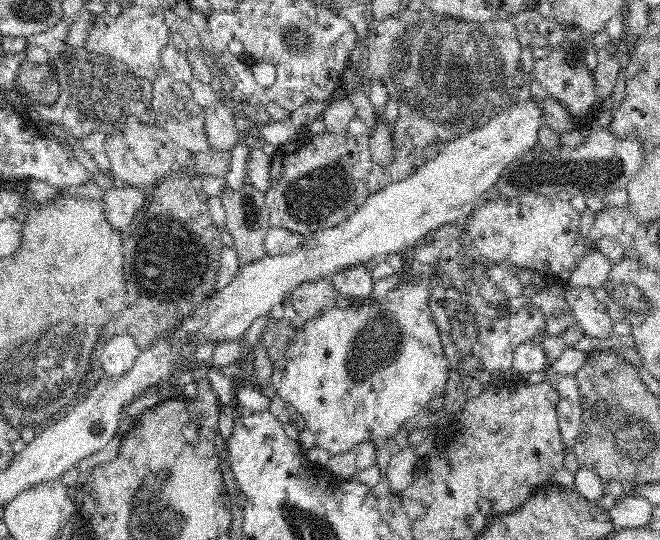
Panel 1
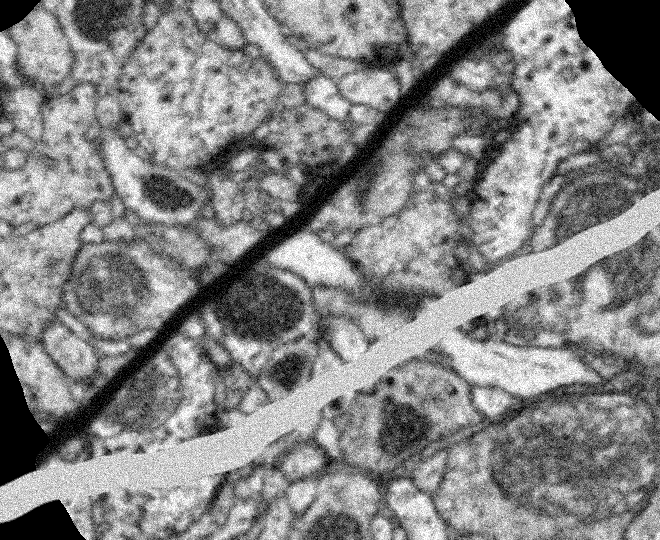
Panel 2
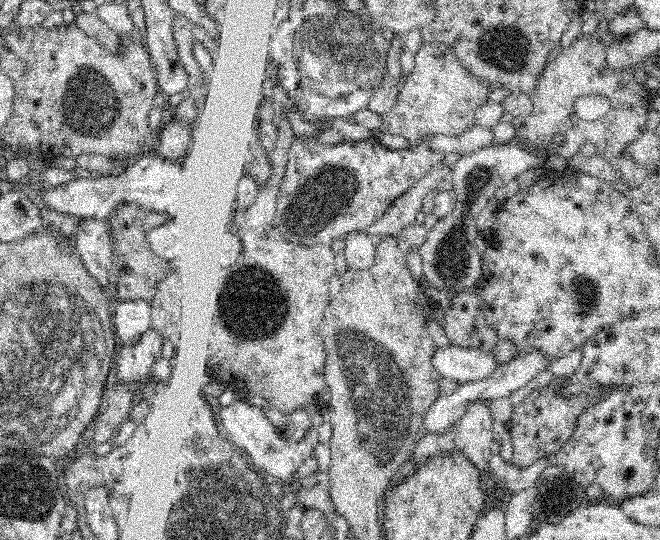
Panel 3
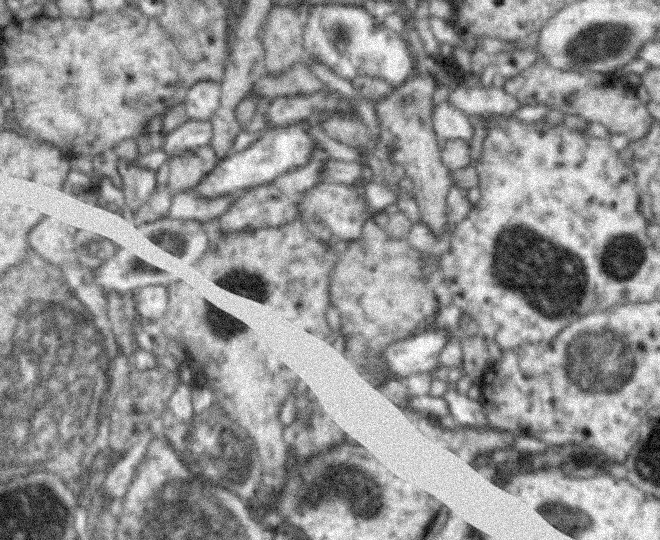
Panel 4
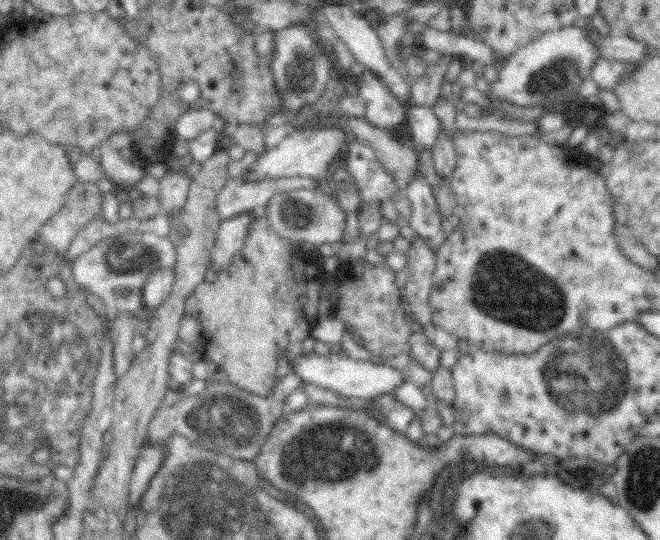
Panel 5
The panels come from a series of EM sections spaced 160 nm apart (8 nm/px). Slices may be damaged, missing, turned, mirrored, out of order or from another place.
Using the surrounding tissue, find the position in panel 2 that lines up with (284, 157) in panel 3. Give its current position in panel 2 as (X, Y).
(253, 371)

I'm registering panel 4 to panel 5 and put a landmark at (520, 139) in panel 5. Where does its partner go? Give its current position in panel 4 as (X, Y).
(534, 118)

